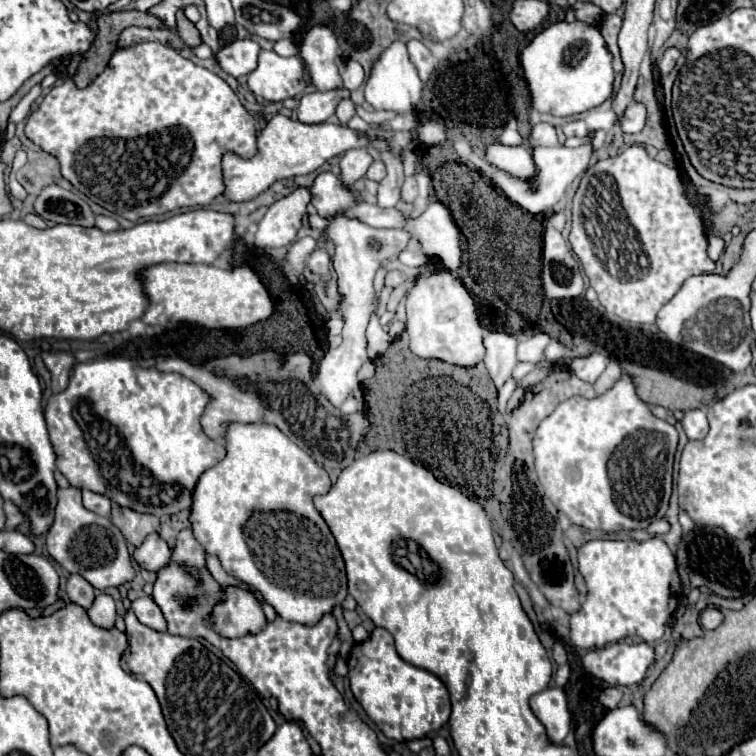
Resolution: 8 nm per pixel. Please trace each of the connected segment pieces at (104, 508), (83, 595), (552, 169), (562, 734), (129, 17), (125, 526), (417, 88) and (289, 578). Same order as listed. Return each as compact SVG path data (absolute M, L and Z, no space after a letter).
M88 489L82 491L82 499L84 499L84 507L96 515L102 515L102 517L110 517L110 499L104 497L104 495L98 495L98 493L92 493Z
M76 573L70 575L66 591L68 591L70 601L82 605L84 609L88 609L92 605L92 601L94 601L94 587L82 575L76 575Z
M584 143L584 145L574 147L574 149L568 149L568 147L536 147L536 149L534 149L534 161L536 161L538 173L536 173L536 179L532 179L532 181L514 179L512 175L500 171L500 169L496 169L496 167L492 167L490 163L486 163L486 161L482 161L482 159L480 159L480 163L478 163L476 167L478 167L478 171L480 171L482 175L486 175L486 177L492 181L492 185L496 185L496 189L500 189L510 201L516 201L520 207L528 209L530 213L542 213L542 211L554 207L554 205L560 201L560 197L564 195L566 187L568 187L582 171L588 169L588 161L590 161L590 157L592 157L592 151L594 151L592 143Z
M546 689L530 699L530 707L546 727L550 743L560 745L570 733L570 711L562 689Z
M140 11L98 15L96 23L98 23L98 33L94 45L84 54L84 59L80 62L74 76L74 82L79 89L87 87L105 69L112 53L118 49L118 38L122 29L130 25L162 27L158 17Z
M114 505L110 521L122 531L122 535L126 537L126 541L132 543L134 547L140 547L140 543L152 531L158 531L158 527L160 527L158 517L148 515L148 513L136 513L132 509L118 507L118 505Z
M392 41L390 47L384 49L372 65L370 77L366 81L366 101L374 109L392 109L392 111L402 115L402 113L416 109L416 105L420 103L422 85L424 83L420 81L420 75L418 75L414 63L410 61L406 43L404 41Z
M234 423L228 427L228 435L226 435L226 457L224 461L220 461L218 465L210 467L208 471L202 473L202 477L198 479L198 485L194 489L194 501L192 501L192 511L190 511L190 523L192 523L192 531L194 531L194 537L198 539L198 543L212 555L216 555L222 563L222 569L236 577L238 581L254 587L268 605L272 605L276 609L276 613L282 617L282 619L288 619L288 621L296 621L296 623L304 623L304 625L312 625L312 623L318 623L324 615L332 613L334 607L342 605L346 595L348 595L348 579L346 579L346 567L344 567L344 559L342 559L342 553L336 545L336 539L334 535L330 533L326 521L322 519L322 515L314 509L312 505L312 497L314 495L322 495L322 493L328 493L330 491L330 477L326 473L324 467L320 467L306 451L302 451L294 441L290 441L278 427L274 425L266 425L266 423L254 423L254 425L244 425L244 423Z

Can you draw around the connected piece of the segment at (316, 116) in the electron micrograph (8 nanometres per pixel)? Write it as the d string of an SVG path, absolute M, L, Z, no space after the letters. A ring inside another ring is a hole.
M340 87L336 91L314 91L306 93L298 105L298 121L302 123L322 123L336 111L340 99L348 99L350 91Z

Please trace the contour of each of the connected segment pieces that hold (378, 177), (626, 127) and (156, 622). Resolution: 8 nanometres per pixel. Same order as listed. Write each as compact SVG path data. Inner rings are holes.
M374 161L366 173L366 177L372 181L382 181L384 175L386 175L386 165L382 161Z
M632 101L620 119L620 127L624 133L640 133L646 123L646 107L638 101Z
M142 597L142 599L132 601L132 611L136 613L138 621L144 623L146 627L152 627L152 629L156 629L160 633L166 633L164 615L162 615L160 607L156 607L152 597Z

